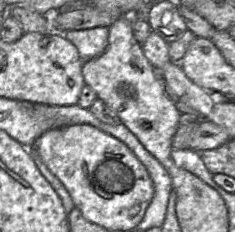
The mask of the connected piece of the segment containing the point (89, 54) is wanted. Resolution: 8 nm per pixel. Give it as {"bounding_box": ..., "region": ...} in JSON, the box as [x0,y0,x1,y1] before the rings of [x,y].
{"bounding_box":[65,26,109,61],"region":[[[99,26],[82,30],[70,30],[65,37],[72,42],[83,61],[100,56],[108,45],[109,27]]]}

